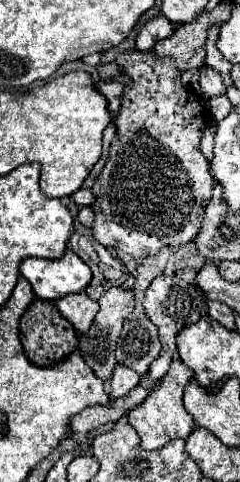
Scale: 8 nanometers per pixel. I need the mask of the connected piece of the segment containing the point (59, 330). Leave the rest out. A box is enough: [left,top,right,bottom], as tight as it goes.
[20,299,78,367]

